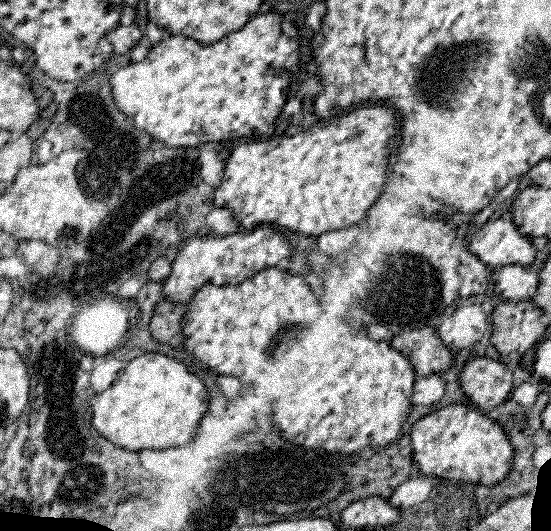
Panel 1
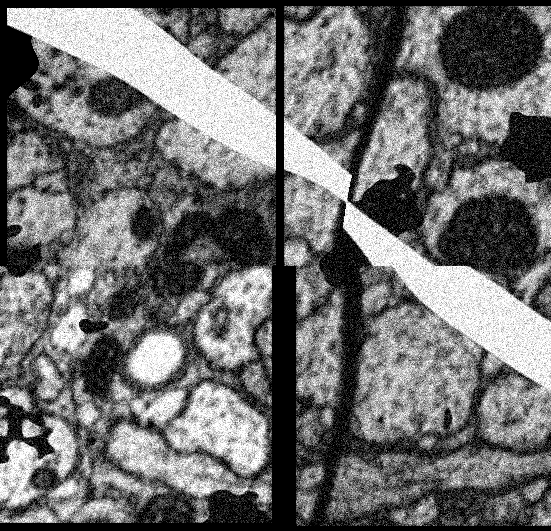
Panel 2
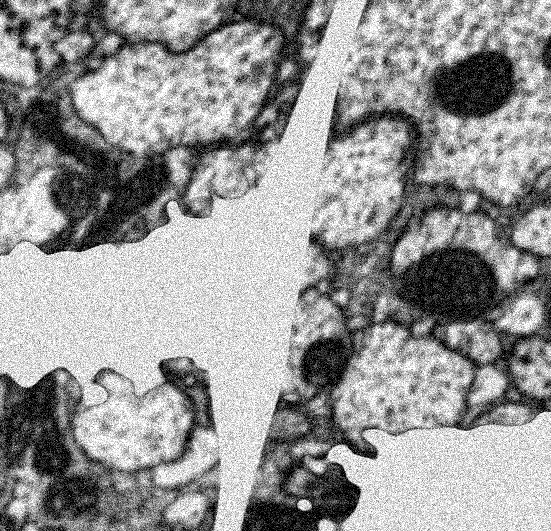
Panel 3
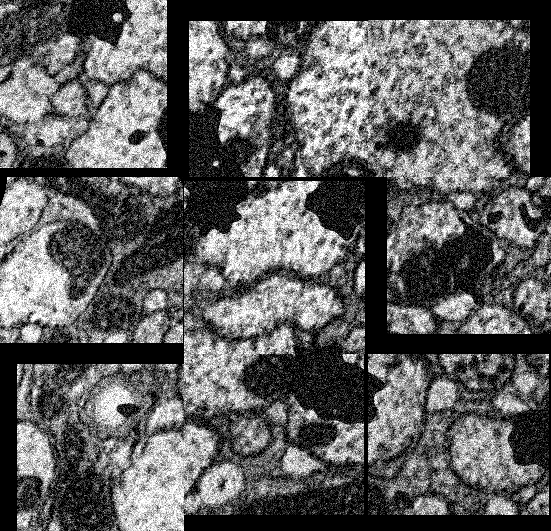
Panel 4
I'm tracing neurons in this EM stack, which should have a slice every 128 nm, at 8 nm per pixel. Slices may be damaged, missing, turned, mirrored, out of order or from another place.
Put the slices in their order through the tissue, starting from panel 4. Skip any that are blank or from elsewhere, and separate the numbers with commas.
4, 3, 1, 2

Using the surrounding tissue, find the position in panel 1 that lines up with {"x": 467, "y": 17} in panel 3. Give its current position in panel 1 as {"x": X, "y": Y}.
{"x": 450, "y": 6}

